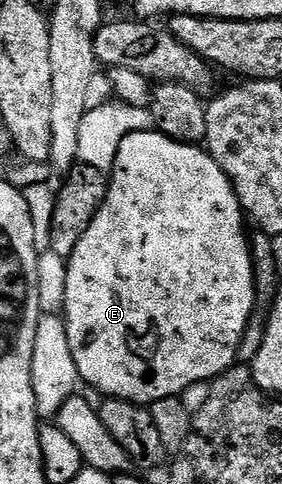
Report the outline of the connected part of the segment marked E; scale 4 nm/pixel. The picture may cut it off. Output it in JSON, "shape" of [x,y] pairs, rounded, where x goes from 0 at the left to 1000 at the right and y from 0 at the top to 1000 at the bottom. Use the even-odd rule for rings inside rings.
{"shape":[[[472,273],[436,293],[422,293],[401,353],[387,364],[379,409],[337,442],[309,483],[280,492],[280,508],[238,531],[245,556],[230,562],[230,645],[223,659],[238,674],[238,707],[252,707],[252,740],[266,740],[277,779],[316,791],[319,804],[358,812],[362,820],[408,826],[457,826],[472,835],[525,839],[564,822],[638,818],[663,798],[752,789],[787,777],[809,760],[840,752],[840,725],[883,659],[904,651],[918,597],[904,585],[890,496],[869,488],[876,448],[855,436],[855,419],[833,401],[826,380],[805,360],[762,335],[762,326],[723,304],[621,291],[574,273]]]}

